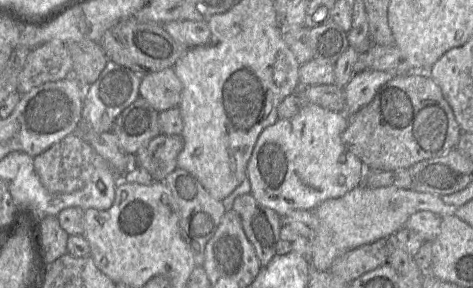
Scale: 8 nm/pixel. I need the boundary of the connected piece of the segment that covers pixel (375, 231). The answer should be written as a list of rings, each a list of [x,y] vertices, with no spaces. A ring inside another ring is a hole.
[[[360,184],[344,196],[325,200],[314,209],[316,216],[320,220],[320,226],[317,236],[313,240],[309,240],[311,244],[310,266],[319,271],[328,271],[333,261],[346,252],[365,244],[371,244],[378,239],[394,236],[399,229],[404,227],[412,214],[426,210],[443,216],[451,212],[452,208],[456,207],[450,207],[445,204],[441,197],[435,194],[403,189],[396,186],[370,188]]]

